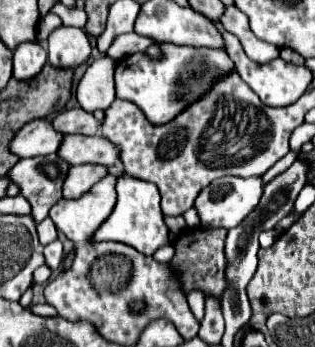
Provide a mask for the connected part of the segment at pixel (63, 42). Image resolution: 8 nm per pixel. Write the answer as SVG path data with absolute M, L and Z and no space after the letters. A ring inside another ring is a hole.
M59 27L47 39L49 63L57 69L77 69L91 57L91 43L79 27Z

